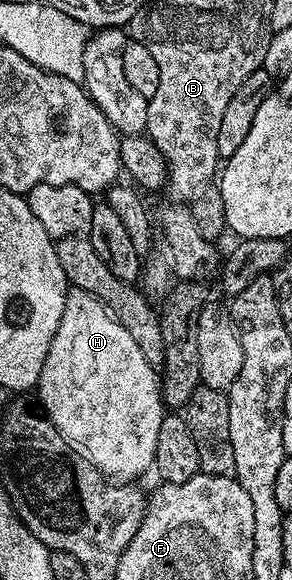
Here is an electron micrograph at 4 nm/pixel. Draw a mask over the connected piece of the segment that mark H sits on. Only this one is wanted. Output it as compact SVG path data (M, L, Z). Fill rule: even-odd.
M83 288L67 291L64 318L56 326L56 338L48 346L44 370L36 395L41 411L56 426L56 430L89 464L95 464L102 475L118 482L130 482L141 472L151 471L156 454L156 437L160 435L160 422L164 415L164 401L160 391L160 376L148 358L136 346L132 334L92 294Z

